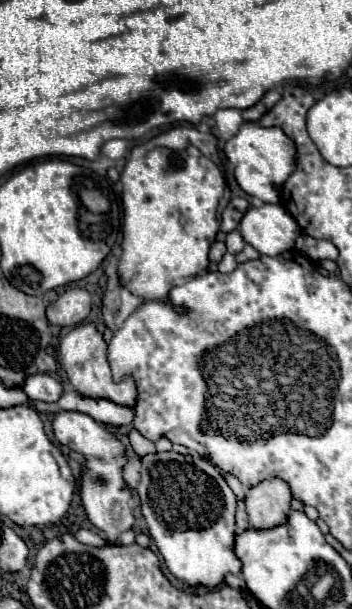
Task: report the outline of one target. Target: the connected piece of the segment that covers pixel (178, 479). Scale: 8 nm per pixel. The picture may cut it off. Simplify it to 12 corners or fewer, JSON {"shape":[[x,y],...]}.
{"shape":[[146,455],[136,491],[168,571],[240,575],[236,495],[210,461]]}

